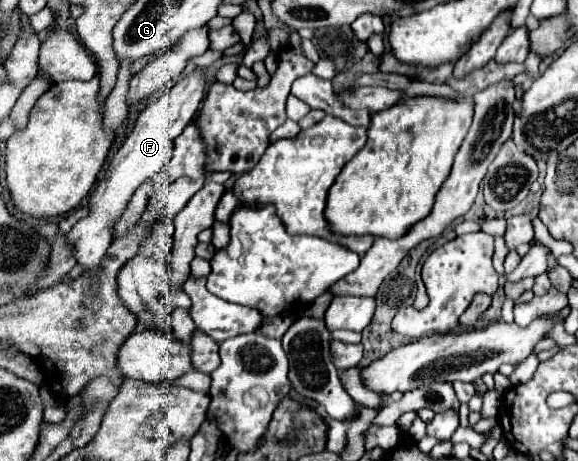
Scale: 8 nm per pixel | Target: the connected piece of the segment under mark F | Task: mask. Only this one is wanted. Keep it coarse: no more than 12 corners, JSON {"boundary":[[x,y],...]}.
{"boundary":[[208,70],[152,100],[66,234],[86,272],[134,190],[162,170],[198,114]]}

